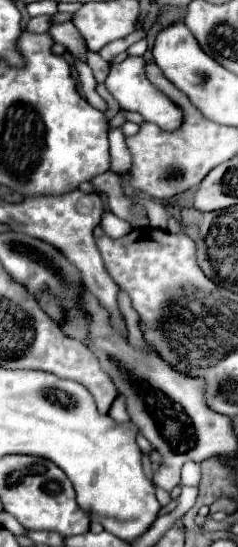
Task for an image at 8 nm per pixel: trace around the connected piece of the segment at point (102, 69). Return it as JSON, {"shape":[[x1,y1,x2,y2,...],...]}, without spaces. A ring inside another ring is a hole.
{"shape":[[88,51,88,65,90,65,90,69,94,71,94,77,96,77,98,83,105,81,106,75,109,73,110,65,108,65,98,53,90,53,90,51]]}

